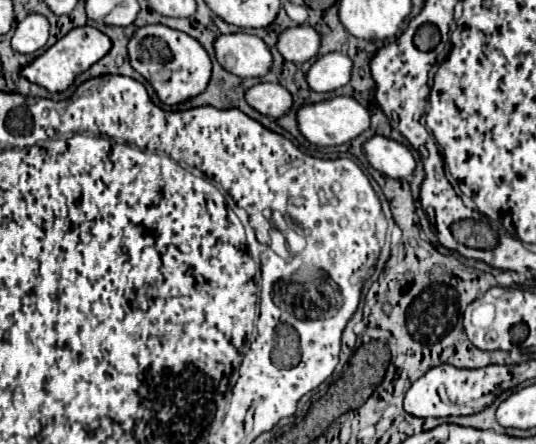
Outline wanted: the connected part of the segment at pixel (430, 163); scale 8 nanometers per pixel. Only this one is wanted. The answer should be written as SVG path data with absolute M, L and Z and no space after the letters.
M437 150L429 152L423 162L425 168L425 180L419 188L419 200L425 212L433 216L433 232L439 238L439 244L445 248L457 250L461 256L467 258L467 248L457 244L449 232L449 224L455 220L463 220L465 216L471 216L471 210L465 210L461 198L453 194L451 184L445 178L443 172L443 160L435 154Z

